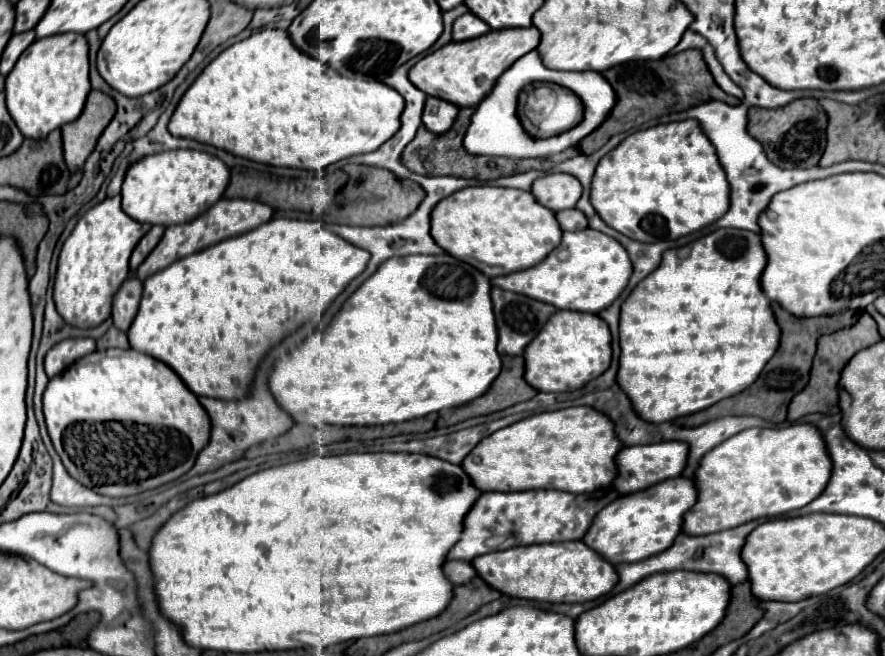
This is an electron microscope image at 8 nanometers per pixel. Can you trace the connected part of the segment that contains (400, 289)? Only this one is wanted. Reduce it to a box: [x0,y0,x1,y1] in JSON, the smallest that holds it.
[270,253,500,427]

